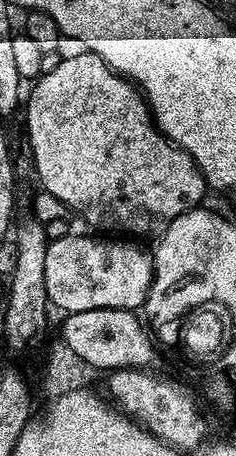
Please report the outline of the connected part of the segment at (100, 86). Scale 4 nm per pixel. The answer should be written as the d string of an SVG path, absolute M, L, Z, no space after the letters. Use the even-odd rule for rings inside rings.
M81 52L75 57L63 56L62 62L52 67L52 71L37 78L29 86L24 101L26 133L30 136L34 169L42 184L39 186L56 195L71 214L79 213L94 228L91 230L106 235L129 235L134 239L157 239L170 226L172 219L203 204L202 196L208 193L206 178L186 150L174 144L154 124L145 96L134 82L109 69L104 59L94 53Z

